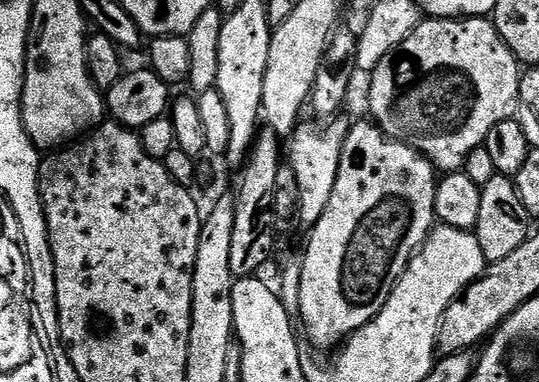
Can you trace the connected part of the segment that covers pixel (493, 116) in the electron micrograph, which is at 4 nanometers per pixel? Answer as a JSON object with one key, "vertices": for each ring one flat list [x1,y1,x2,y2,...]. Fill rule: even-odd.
{"vertices":[[482,16,455,20,424,18,409,40,371,69,368,108,372,111,371,119,393,140,401,140,427,156,441,173,458,172,476,149,485,147,490,130,498,122,517,115,521,75,520,61,510,46,500,40,491,19]]}

